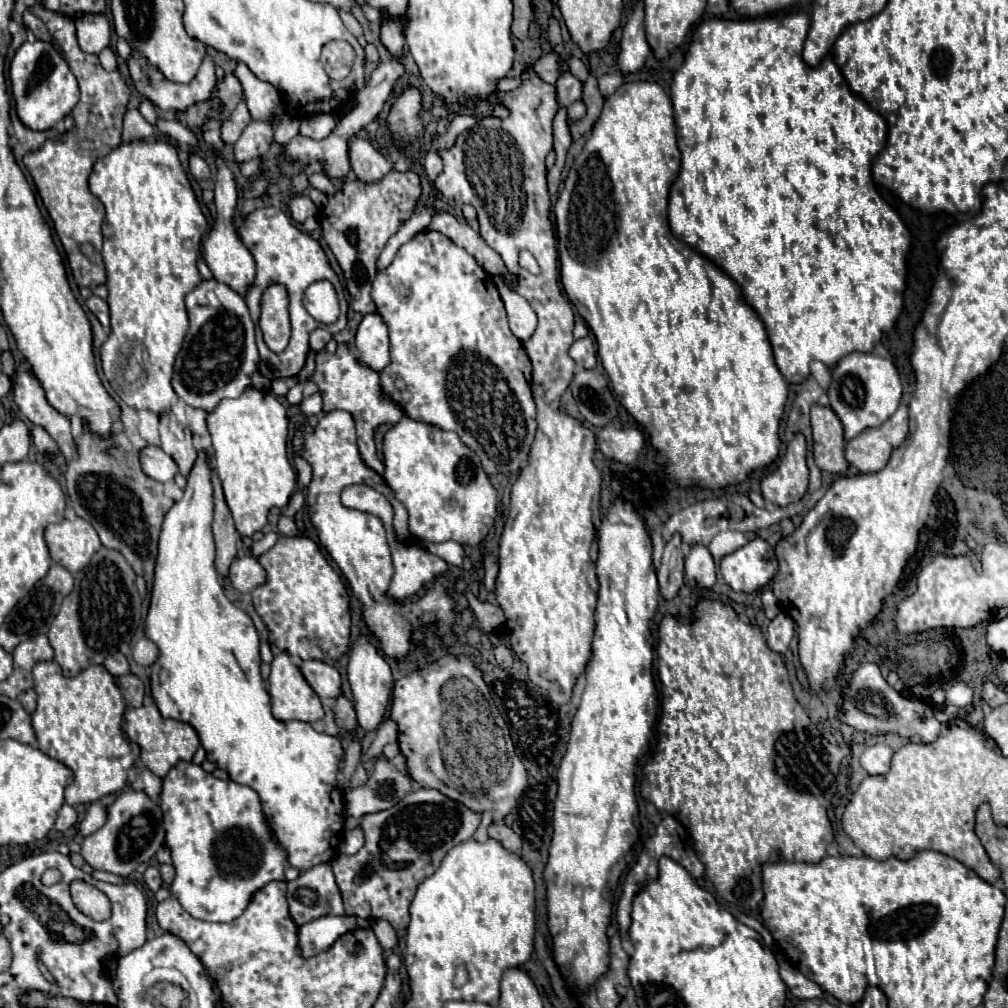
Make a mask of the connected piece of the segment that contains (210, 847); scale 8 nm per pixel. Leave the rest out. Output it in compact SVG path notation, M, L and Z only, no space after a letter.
M181 761L163 779L159 807L163 811L163 825L167 831L165 845L171 849L173 867L177 871L175 881L171 883L171 895L177 897L185 911L189 911L195 919L229 923L245 911L257 889L271 881L285 879L287 851L267 827L259 795L251 787L217 779L195 763Z

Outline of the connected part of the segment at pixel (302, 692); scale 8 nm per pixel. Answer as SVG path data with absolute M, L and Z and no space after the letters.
M281 653L271 663L269 695L273 717L279 721L317 721L323 719L323 707L317 693L303 679L301 671Z

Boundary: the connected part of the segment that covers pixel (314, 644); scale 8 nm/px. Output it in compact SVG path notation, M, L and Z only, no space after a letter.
M279 537L279 541L265 555L257 559L267 573L267 581L253 589L253 605L269 629L269 643L277 645L281 651L297 657L315 659L339 659L349 645L349 597L347 589L337 575L337 571L327 563L319 545L307 537Z

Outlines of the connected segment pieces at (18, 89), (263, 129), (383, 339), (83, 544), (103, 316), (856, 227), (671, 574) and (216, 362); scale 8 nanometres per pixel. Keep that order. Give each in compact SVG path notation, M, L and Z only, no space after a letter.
M25 41L9 67L11 91L15 97L15 111L21 123L33 131L53 129L65 119L79 101L79 87L75 75L69 71L61 53L45 41Z
M251 121L237 139L237 143L233 145L235 161L245 163L265 155L269 151L271 141L273 141L273 127L269 127L269 123Z
M369 313L357 327L355 345L359 349L361 361L373 371L381 371L389 363L389 337L377 313Z
M81 517L75 521L65 519L57 525L49 525L45 529L45 543L51 559L71 573L81 571L81 567L91 561L93 553L103 547L93 525Z
M91 295L91 297L85 301L85 305L87 305L87 309L101 321L103 329L109 331L109 307L107 307L107 303L105 303L103 299Z
M801 11L781 15L781 23L777 17L745 21L707 19L693 29L685 63L675 73L669 93L675 109L677 145L681 151L681 173L675 179L669 195L669 227L679 241L713 261L739 285L743 301L751 305L763 321L773 347L775 363L789 383L803 383L811 375L811 361L821 361L833 369L845 355L849 355L849 351L871 353L881 337L895 327L903 309L907 253L911 247L911 233L903 225L901 217L881 199L871 177L873 159L885 149L885 119L881 119L881 115L877 115L867 103L861 103L861 99L849 91L849 85L831 57L825 57L819 67L803 65L801 51L807 31L809 19Z
M673 535L673 539L665 545L661 567L657 571L661 597L671 601L679 589L683 587L683 555L681 555L681 537Z
M217 279L201 281L187 295L185 303L189 313L189 331L175 359L173 389L187 405L213 411L221 399L239 397L251 385L251 375L259 363L255 325L243 297Z

